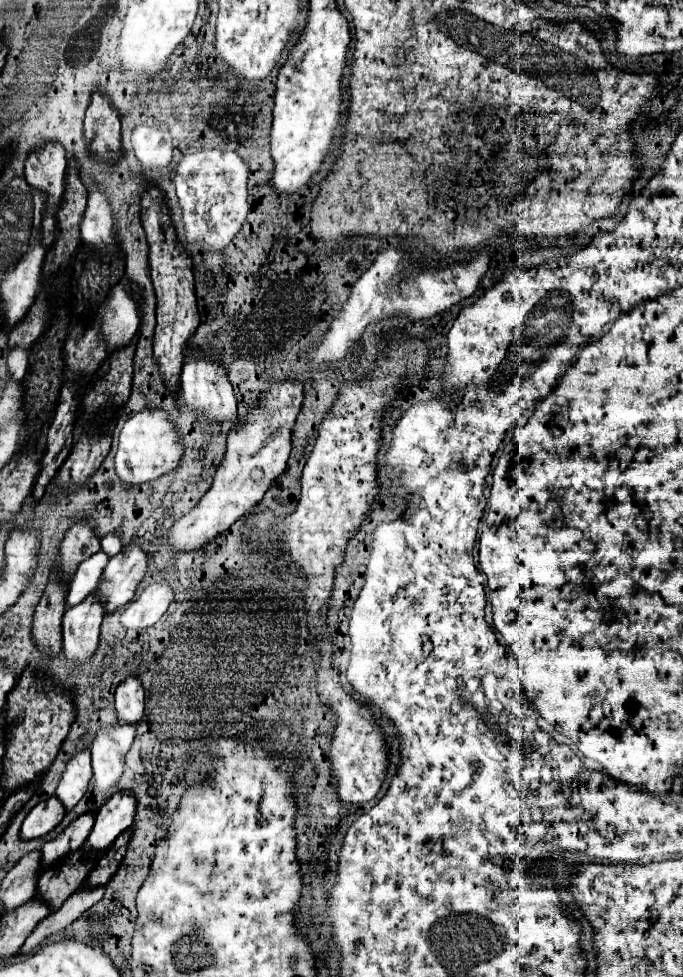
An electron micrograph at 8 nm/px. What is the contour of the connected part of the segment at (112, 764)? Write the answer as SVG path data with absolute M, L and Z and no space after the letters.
M116 724L106 726L102 732L94 736L90 746L92 750L92 768L94 778L92 784L96 790L104 792L112 788L124 770L124 756L134 742L134 726L132 724Z

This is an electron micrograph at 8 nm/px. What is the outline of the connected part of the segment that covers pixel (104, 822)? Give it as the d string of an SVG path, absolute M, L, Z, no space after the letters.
M116 792L98 812L96 812L96 824L84 842L86 850L102 852L112 846L112 840L116 840L118 834L122 834L126 828L132 826L136 816L136 798L132 792Z

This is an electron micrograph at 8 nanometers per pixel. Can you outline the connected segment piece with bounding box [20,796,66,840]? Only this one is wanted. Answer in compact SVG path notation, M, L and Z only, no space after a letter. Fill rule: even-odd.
M52 796L32 808L32 812L26 816L26 820L22 824L20 836L24 840L40 838L40 836L48 834L56 824L60 824L64 814L66 814L66 808L60 806L60 800L56 796Z

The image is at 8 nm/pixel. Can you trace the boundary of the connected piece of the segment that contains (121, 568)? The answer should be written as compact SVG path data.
M126 546L120 554L110 558L102 580L98 584L98 594L104 598L106 612L114 612L128 604L142 582L148 568L148 552L140 546Z

